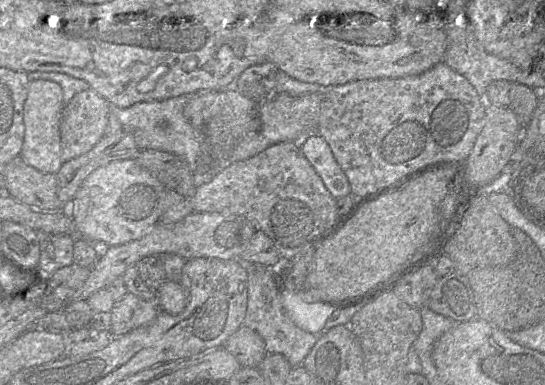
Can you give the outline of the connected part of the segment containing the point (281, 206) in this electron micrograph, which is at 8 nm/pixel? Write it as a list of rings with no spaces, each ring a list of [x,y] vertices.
[[[294,142],[271,144],[248,159],[221,170],[210,182],[200,185],[189,199],[193,212],[244,216],[273,242],[280,264],[294,258],[325,232],[339,215],[336,199]]]

